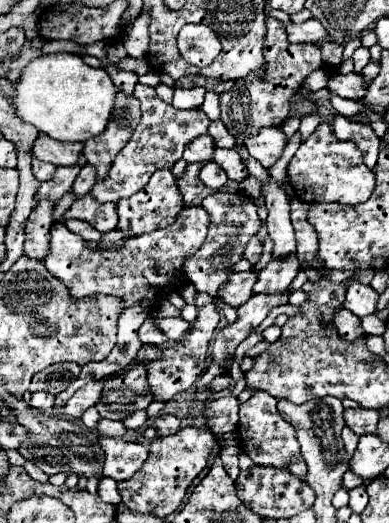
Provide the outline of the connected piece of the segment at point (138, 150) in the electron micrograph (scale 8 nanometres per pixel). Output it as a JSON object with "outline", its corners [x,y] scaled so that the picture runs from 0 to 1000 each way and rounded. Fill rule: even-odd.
{"outline":[[[352,161],[342,184],[362,195],[362,229],[321,283],[301,294],[296,310],[285,314],[280,337],[260,352],[244,352],[234,359],[234,371],[254,386],[306,386],[316,379],[337,379],[337,371],[352,371],[383,348],[398,325],[440,325],[450,310],[470,302],[476,279],[506,260],[527,256],[542,237],[542,229],[527,222],[517,207],[455,210],[440,199],[419,195],[388,164]]]}

